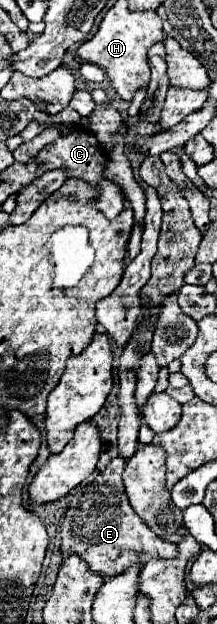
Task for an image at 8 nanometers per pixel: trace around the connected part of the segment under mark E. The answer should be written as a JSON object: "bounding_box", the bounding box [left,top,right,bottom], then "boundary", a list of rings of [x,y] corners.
{"bounding_box":[62,455,176,577],"boundary":[[[118,455],[108,463],[108,467],[94,479],[94,483],[88,485],[88,491],[84,491],[80,497],[74,497],[70,501],[70,507],[66,511],[66,519],[62,523],[62,555],[68,557],[70,553],[78,553],[92,571],[100,573],[102,577],[110,577],[114,573],[122,573],[128,565],[132,565],[140,555],[142,563],[146,563],[152,557],[170,559],[176,557],[176,545],[162,541],[132,509],[128,503],[124,483],[122,483],[122,471],[126,467],[126,459]]]}

